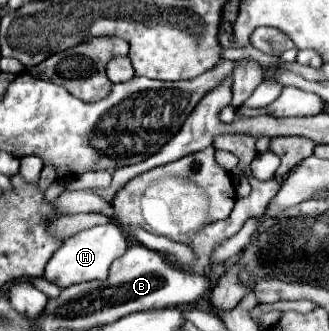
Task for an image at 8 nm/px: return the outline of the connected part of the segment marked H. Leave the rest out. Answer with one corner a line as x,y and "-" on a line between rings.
110,222
104,226
94,226
90,230
78,232
72,238
66,238
60,250
50,258
50,262
44,268
44,278
58,288
68,288
80,282
90,282
90,280
102,280
108,276
108,266
120,258
128,248
128,242
122,234
122,230

